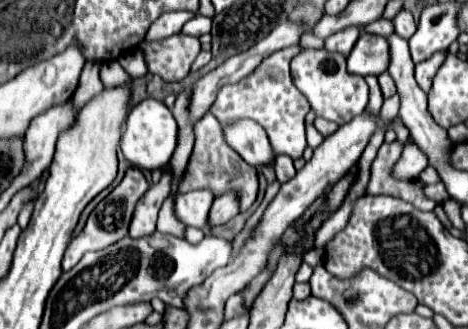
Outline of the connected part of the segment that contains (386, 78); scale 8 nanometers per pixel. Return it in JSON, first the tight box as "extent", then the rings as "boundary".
{"extent":[379,72,395,98],"boundary":[[[387,72],[379,74],[379,86],[381,86],[381,92],[383,92],[383,96],[385,96],[385,98],[391,98],[391,96],[395,94],[395,84],[393,84],[393,78],[391,78]]]}

